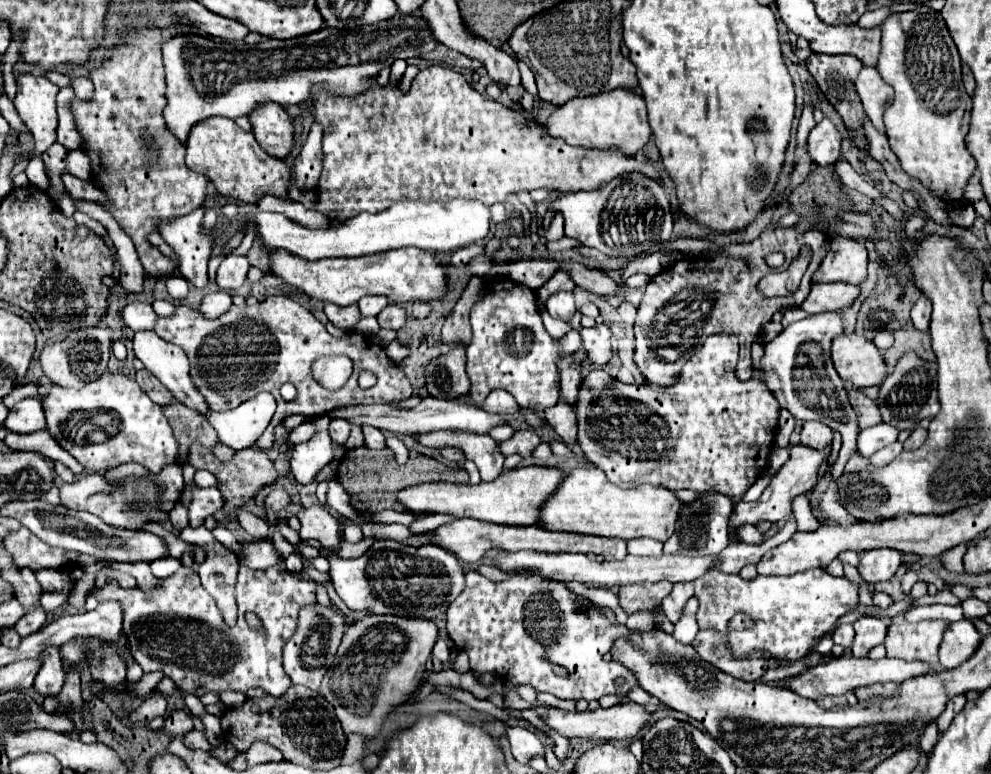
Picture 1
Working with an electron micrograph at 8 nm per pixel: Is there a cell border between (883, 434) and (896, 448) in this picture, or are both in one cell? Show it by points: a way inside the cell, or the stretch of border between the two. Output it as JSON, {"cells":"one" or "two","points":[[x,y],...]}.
{"cells":"two","points":[[869,459],[878,450],[897,441]]}

